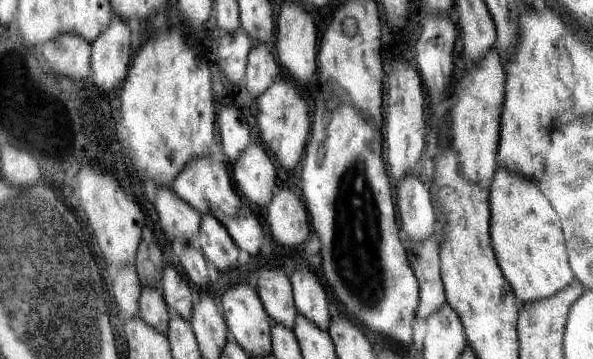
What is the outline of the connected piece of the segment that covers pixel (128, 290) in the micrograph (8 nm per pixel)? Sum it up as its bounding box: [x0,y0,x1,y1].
[113,268,142,320]

